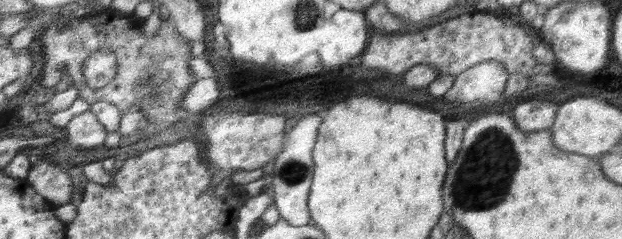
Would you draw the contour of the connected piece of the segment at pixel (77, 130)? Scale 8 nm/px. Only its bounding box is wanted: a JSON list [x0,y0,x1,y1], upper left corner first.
[65,110,108,148]

